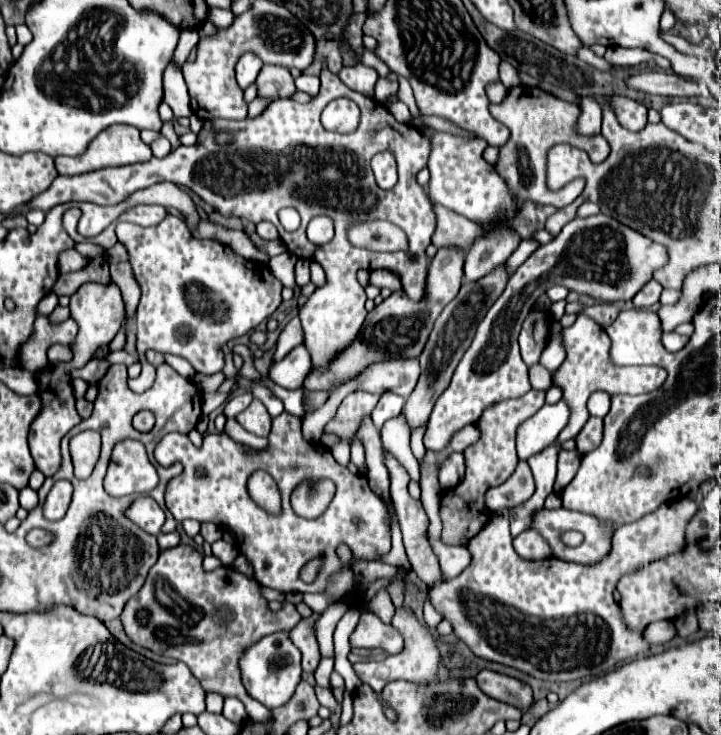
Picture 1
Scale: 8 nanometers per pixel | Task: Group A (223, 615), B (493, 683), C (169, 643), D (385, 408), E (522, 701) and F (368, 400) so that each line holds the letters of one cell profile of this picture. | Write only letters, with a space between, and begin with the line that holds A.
A C
B E
D
F

